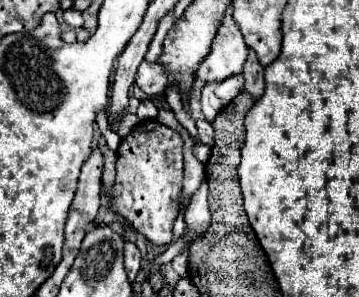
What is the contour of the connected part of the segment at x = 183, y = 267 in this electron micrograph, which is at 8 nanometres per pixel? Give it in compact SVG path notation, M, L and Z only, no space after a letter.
M189 243L185 245L185 249L183 249L183 251L173 259L173 263L171 263L171 265L173 265L173 269L175 269L181 277L185 277L185 275L187 275L187 257L189 257L187 247L189 247Z

